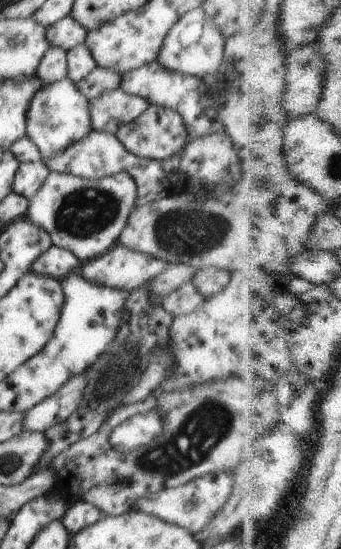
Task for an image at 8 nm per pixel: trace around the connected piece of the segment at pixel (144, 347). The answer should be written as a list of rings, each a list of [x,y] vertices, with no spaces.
[[[147,283],[130,292],[129,298],[127,298],[127,306],[125,306],[123,312],[125,312],[125,316],[121,316],[119,334],[109,344],[109,348],[103,354],[99,354],[98,360],[83,372],[87,376],[87,386],[83,390],[83,398],[81,398],[78,410],[75,410],[75,414],[69,416],[62,424],[57,424],[57,426],[53,426],[44,432],[45,438],[51,440],[51,446],[41,458],[39,464],[33,468],[31,474],[40,472],[40,469],[47,466],[54,456],[69,448],[80,438],[91,436],[104,423],[107,415],[112,411],[111,408],[115,410],[117,402],[123,405],[123,398],[127,396],[127,392],[133,386],[137,386],[143,372],[147,370],[153,348],[163,346],[167,337],[167,330],[169,330],[174,316],[165,312],[159,300],[151,298]]]

